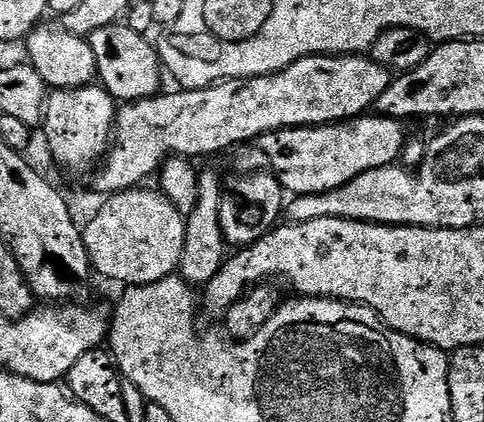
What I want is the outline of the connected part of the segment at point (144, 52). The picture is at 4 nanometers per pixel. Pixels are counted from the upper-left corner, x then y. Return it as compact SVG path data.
M130 23L110 24L97 30L89 37L93 46L93 56L97 58L98 83L107 89L107 93L117 102L147 100L160 95L165 80L163 61L159 59L159 50L154 43L147 41L144 33L133 30Z

